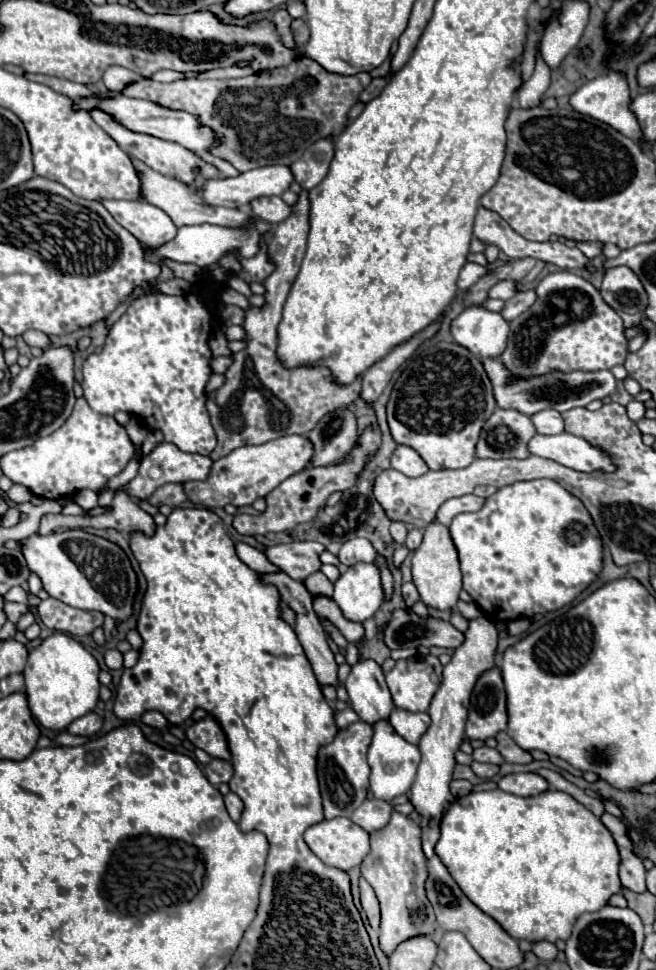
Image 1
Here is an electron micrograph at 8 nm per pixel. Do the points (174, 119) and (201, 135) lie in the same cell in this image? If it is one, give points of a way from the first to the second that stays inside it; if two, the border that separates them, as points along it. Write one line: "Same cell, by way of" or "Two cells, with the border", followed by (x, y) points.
Same cell, by way of (184, 130)

